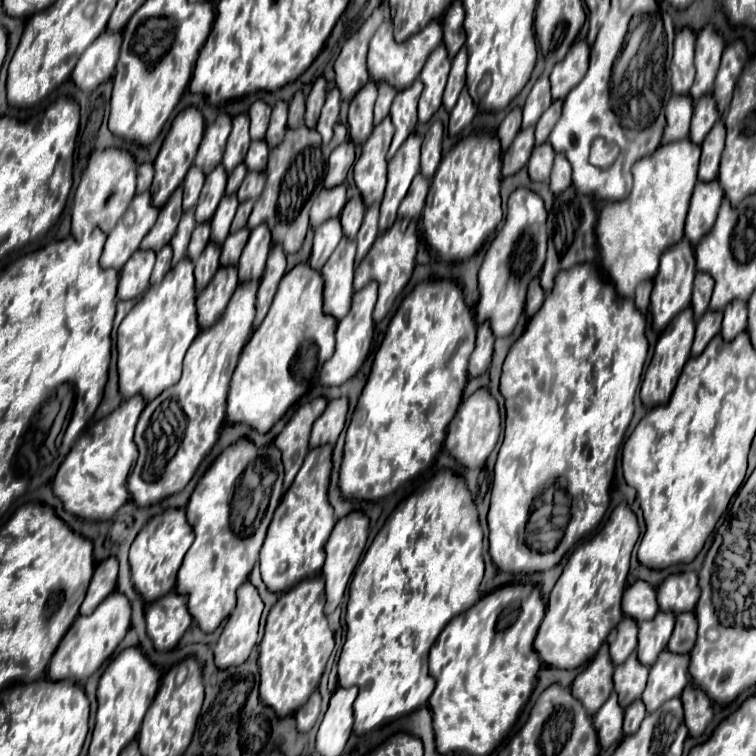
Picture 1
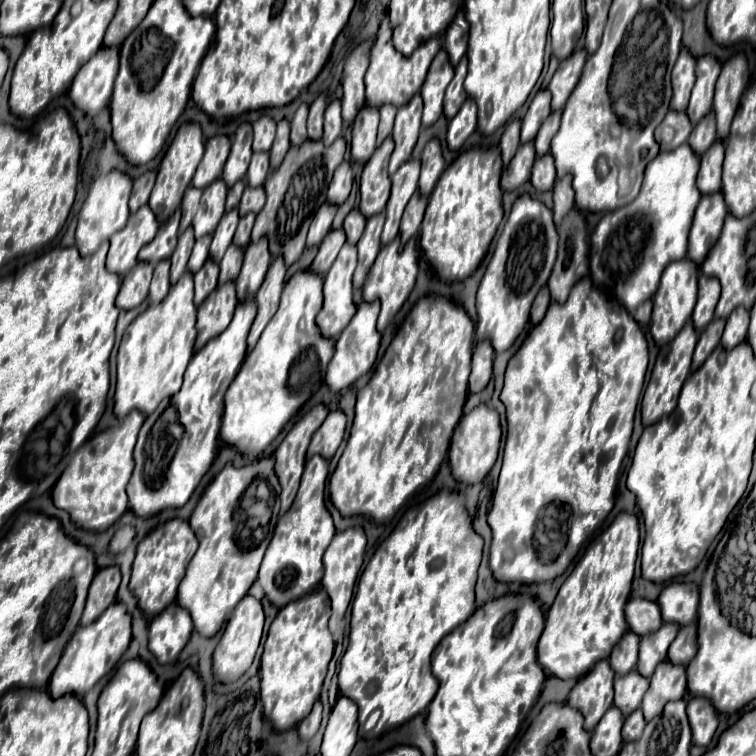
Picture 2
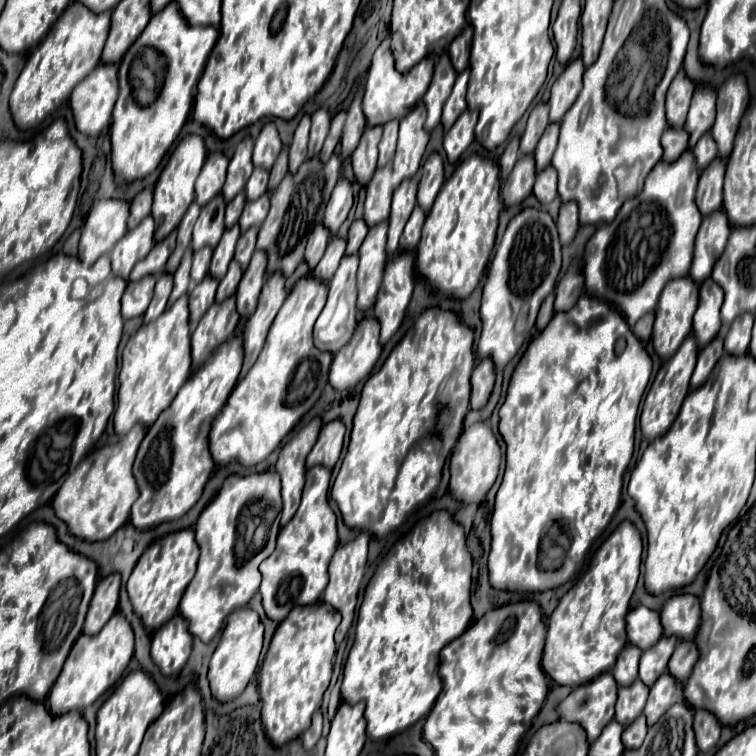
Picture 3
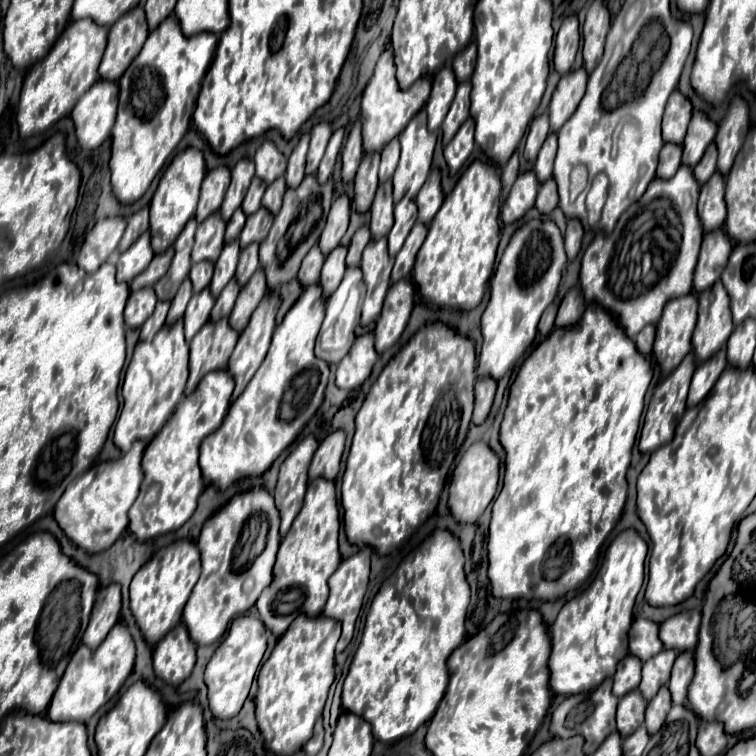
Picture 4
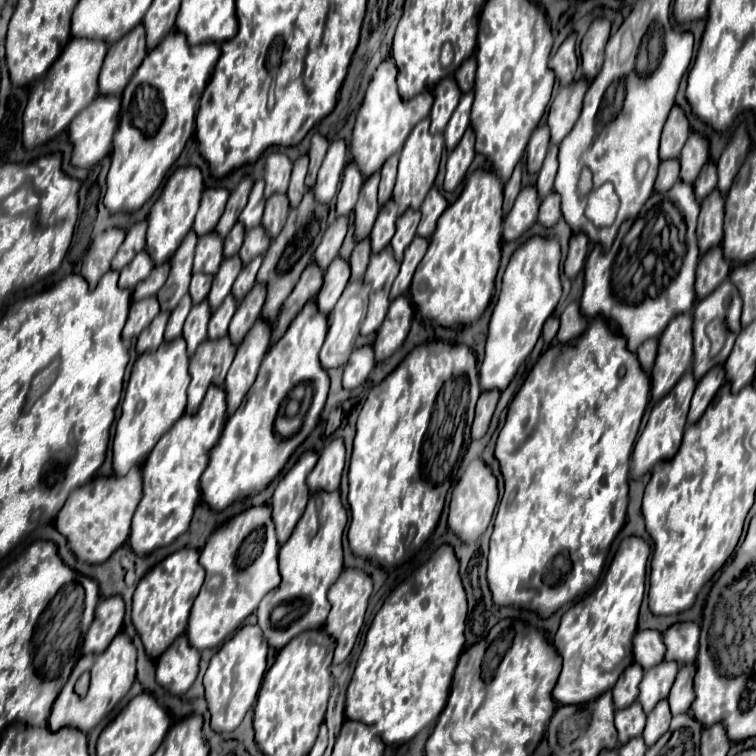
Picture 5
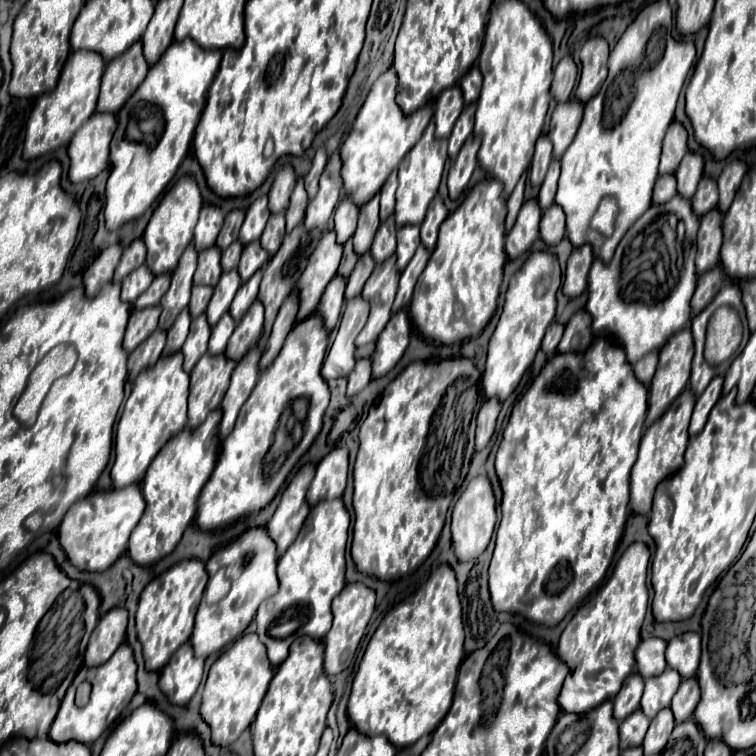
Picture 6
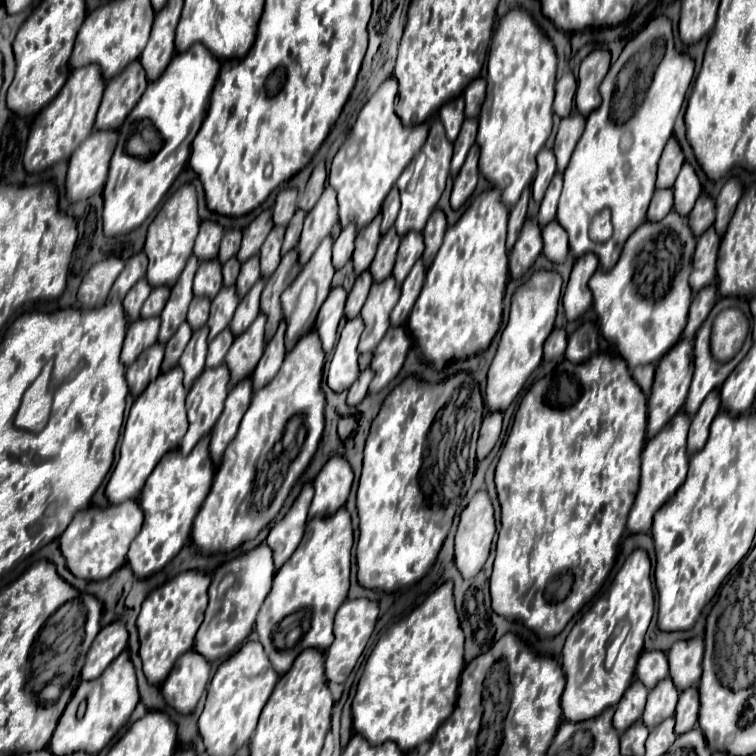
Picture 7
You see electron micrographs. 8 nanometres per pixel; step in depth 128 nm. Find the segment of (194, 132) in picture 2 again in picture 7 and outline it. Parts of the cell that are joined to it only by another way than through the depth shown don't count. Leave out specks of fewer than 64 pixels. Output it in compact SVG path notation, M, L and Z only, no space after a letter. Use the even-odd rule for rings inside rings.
M186 184L166 200L166 204L160 208L158 216L154 218L154 222L148 228L144 252L150 260L146 280L152 288L156 288L156 286L172 288L176 284L176 280L180 278L180 272L184 270L184 266L192 254L198 228L200 228L200 218L198 218L198 210L196 210L196 190L192 184Z

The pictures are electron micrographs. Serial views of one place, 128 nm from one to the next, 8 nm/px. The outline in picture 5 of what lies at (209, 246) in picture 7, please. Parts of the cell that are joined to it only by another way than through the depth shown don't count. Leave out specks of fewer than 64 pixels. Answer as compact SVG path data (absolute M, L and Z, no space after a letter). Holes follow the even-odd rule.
M224 188L204 190L202 202L200 202L200 210L198 210L196 220L194 220L194 232L198 236L214 232L214 228L216 228L220 216L222 216L222 212L224 212L226 200L228 200L228 192Z

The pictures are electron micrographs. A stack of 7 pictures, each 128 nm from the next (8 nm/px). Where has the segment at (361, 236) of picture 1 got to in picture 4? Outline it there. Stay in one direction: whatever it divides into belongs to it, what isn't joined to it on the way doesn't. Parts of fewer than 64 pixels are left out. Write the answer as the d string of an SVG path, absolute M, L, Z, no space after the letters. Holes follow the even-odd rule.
M372 240L366 246L360 268L364 272L364 282L368 286L360 326L368 326L368 324L376 322L376 318L380 316L384 296L386 296L386 292L390 288L392 262L390 262L390 256L388 256L386 240Z

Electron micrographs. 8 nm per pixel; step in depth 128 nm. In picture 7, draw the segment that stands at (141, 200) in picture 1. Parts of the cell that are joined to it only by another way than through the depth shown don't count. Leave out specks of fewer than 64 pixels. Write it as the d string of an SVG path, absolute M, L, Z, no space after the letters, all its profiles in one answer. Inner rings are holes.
M140 280L140 282L126 294L122 306L124 306L124 312L126 312L126 316L128 316L130 322L134 322L134 320L140 318L140 308L142 308L142 304L146 302L146 298L150 296L150 292L152 292L152 286L150 286L146 280Z

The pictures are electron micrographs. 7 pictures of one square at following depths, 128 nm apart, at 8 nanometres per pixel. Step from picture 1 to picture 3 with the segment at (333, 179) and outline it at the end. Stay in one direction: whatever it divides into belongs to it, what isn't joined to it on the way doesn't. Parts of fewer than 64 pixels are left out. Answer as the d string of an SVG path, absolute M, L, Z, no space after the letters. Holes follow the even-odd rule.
M338 180L332 198L329 199L324 213L323 224L328 228L330 236L336 236L338 228L344 224L348 218L348 212L352 208L354 196L352 196L352 186L348 180Z

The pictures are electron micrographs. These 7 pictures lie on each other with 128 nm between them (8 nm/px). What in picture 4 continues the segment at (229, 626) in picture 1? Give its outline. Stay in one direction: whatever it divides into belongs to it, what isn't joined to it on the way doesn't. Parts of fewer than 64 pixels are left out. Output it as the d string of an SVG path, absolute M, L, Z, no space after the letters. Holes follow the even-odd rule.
M254 616L236 618L230 624L230 630L226 632L222 644L216 648L216 652L210 658L206 672L204 672L204 684L208 686L210 712L214 718L230 720L240 712L244 700L248 698L250 686L252 686L254 676L260 668L264 652L266 652L266 628L264 628L264 624Z

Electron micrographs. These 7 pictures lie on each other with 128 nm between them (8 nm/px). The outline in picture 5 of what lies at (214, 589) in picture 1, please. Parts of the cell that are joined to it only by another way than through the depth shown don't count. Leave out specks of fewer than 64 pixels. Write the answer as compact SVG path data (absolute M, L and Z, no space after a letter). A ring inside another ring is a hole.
M260 506L260 508L250 508L236 518L232 518L228 524L218 528L206 542L206 546L200 550L200 564L206 568L208 576L220 574L224 578L224 584L220 586L218 592L210 592L206 588L200 590L200 596L194 600L192 606L192 616L188 620L188 640L190 646L196 650L206 650L206 648L216 648L220 646L230 634L234 634L242 622L258 608L260 600L274 590L280 584L280 574L278 574L278 553L280 546L276 540L272 516L270 516L270 506ZM258 528L264 528L264 540L262 540L262 550L250 554L250 558L240 558L238 552L242 548L242 542L246 536Z

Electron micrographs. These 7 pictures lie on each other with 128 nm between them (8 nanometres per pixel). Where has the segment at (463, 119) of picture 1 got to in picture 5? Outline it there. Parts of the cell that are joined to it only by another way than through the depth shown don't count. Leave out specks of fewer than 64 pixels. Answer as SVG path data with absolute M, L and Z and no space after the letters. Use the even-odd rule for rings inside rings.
M468 128L468 132L464 132L460 144L454 148L454 152L448 156L446 162L446 180L444 180L444 190L446 192L454 192L456 186L464 180L472 160L474 160L474 132L472 128Z

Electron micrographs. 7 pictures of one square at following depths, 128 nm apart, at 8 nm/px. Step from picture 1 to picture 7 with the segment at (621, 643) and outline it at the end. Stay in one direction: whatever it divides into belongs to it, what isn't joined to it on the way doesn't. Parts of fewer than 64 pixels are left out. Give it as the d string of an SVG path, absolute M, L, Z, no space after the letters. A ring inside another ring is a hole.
M634 680L628 692L624 694L624 700L620 700L614 712L612 724L618 730L618 734L624 734L636 720L640 720L644 712L646 696L648 696L648 690L644 688L644 684L640 684L640 680Z

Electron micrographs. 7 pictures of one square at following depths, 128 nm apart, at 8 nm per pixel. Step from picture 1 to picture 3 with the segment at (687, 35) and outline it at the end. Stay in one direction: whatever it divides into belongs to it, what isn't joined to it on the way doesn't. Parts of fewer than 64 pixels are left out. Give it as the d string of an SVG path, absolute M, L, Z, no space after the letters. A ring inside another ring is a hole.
M680 70L676 80L670 84L668 96L666 96L666 120L668 120L670 128L684 126L694 88L696 88L694 82L690 82L688 76L684 74L684 70Z

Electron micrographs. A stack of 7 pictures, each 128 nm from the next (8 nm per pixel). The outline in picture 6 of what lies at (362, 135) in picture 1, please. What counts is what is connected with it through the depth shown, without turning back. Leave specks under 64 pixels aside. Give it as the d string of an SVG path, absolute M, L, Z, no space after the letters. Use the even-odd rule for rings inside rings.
M374 196L368 204L364 204L364 208L360 208L360 220L358 220L358 228L354 234L354 252L358 256L366 254L372 246L374 234L380 226L380 218L378 218L378 196Z

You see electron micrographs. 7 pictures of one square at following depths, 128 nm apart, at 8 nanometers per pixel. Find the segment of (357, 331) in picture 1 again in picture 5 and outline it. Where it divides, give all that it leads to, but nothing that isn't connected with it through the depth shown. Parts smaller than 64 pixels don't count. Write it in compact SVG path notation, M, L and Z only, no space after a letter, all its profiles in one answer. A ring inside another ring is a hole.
M372 346L356 348L352 352L352 360L348 360L348 364L344 366L344 380L342 380L344 388L354 390L360 384L364 384L374 366L376 366L376 360L374 360Z

